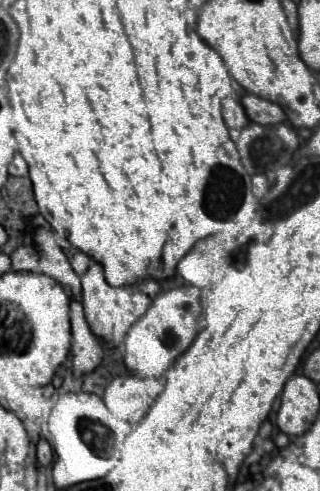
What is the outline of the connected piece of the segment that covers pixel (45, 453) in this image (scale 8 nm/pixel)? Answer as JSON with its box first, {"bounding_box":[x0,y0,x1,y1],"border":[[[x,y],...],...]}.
{"bounding_box":[37,438,53,466],"border":[[[41,438],[39,444],[37,444],[37,462],[41,466],[49,466],[53,462],[53,450],[51,450],[51,444],[45,438]]]}

